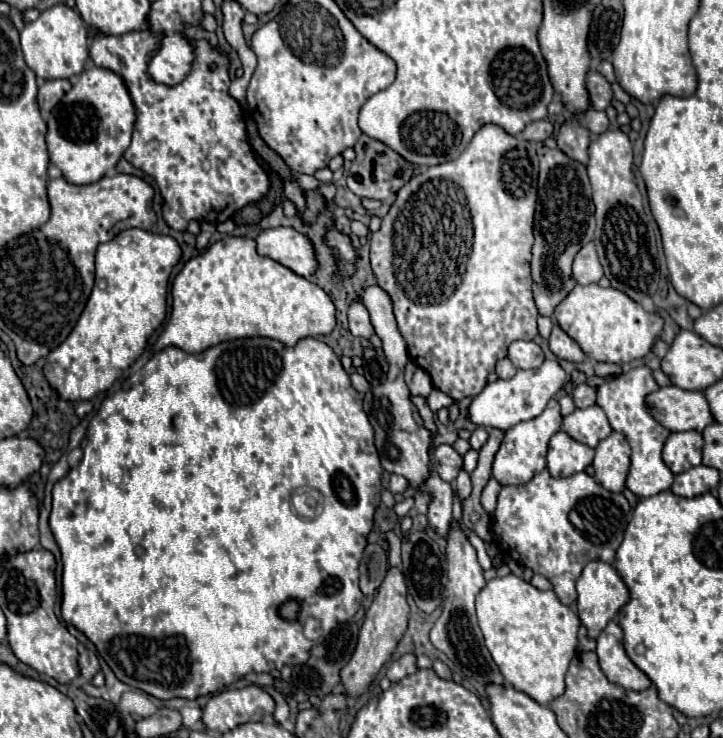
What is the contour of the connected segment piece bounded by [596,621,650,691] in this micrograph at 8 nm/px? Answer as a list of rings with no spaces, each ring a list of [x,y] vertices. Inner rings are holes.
[[[610,621],[596,641],[598,641],[596,655],[600,669],[612,683],[634,691],[650,687],[650,679],[628,659],[622,647],[622,629],[616,621]]]

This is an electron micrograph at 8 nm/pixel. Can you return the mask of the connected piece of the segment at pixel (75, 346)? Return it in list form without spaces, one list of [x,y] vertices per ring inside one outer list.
[[[126,229],[116,239],[102,243],[96,249],[96,283],[90,293],[90,299],[68,335],[68,339],[50,351],[46,357],[44,375],[50,387],[64,401],[88,401],[98,393],[104,393],[114,385],[120,373],[132,365],[144,351],[148,337],[162,325],[166,317],[166,291],[172,267],[180,259],[178,243],[168,235],[154,235],[142,229]]]

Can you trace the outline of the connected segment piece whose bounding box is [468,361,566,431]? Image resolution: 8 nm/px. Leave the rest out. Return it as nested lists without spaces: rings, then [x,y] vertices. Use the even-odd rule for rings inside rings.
[[[544,361],[540,367],[530,371],[518,371],[512,379],[496,379],[494,383],[486,383],[482,393],[478,393],[472,403],[468,405],[468,419],[474,425],[482,427],[494,427],[500,431],[508,431],[510,427],[530,421],[536,415],[540,415],[546,407],[546,403],[562,389],[564,383],[564,371],[556,361]]]

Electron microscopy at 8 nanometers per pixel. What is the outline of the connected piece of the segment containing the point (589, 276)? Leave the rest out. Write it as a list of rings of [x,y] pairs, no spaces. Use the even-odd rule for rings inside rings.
[[[588,243],[584,245],[576,259],[574,259],[574,279],[580,283],[580,285],[590,285],[590,283],[598,283],[604,275],[604,271],[600,269],[600,263],[598,263],[598,255],[594,251],[594,243]]]

